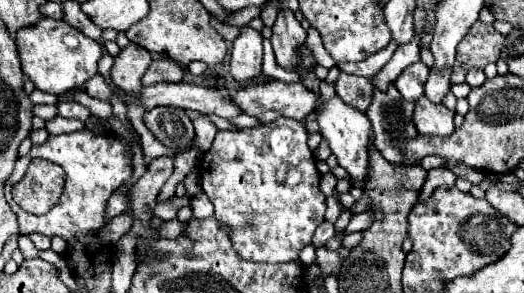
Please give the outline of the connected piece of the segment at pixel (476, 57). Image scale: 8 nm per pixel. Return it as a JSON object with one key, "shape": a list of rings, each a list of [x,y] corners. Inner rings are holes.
{"shape":[[[475,22],[457,46],[457,58],[451,74],[451,84],[465,82],[465,74],[471,68],[485,68],[489,62],[497,62],[501,56],[501,44],[505,36],[491,24]]]}

